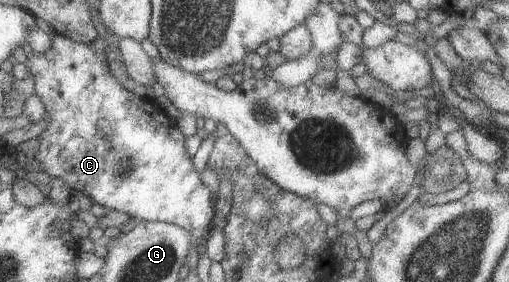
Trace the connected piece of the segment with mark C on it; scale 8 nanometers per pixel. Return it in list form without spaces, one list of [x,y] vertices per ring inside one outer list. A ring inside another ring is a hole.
[[[108,30],[108,37],[106,41],[104,39],[97,39],[91,44],[85,44],[82,42],[77,42],[56,33],[50,35],[51,48],[45,52],[30,52],[27,54],[26,67],[29,69],[29,73],[32,73],[35,77],[35,94],[39,97],[40,101],[43,102],[45,111],[47,112],[47,117],[49,122],[47,123],[46,129],[41,133],[41,140],[39,141],[39,148],[35,153],[35,159],[37,159],[40,164],[40,169],[43,171],[44,176],[57,177],[64,181],[71,190],[76,189],[86,194],[93,203],[98,203],[104,207],[110,207],[111,210],[119,211],[123,214],[128,214],[130,217],[138,220],[146,220],[147,222],[168,222],[171,224],[179,225],[189,232],[208,232],[212,227],[212,217],[214,215],[214,201],[213,195],[210,188],[203,182],[203,177],[201,174],[196,173],[194,169],[194,163],[192,163],[191,157],[188,155],[185,141],[186,138],[184,133],[178,129],[175,123],[175,119],[171,118],[165,109],[162,109],[155,99],[143,98],[142,96],[136,95],[132,91],[128,91],[126,87],[120,84],[120,81],[113,77],[110,70],[104,61],[108,57],[106,53],[106,45],[108,43],[113,44],[113,46],[119,47],[120,38],[111,30]],[[129,165],[129,170],[124,170],[122,172],[122,166],[126,167]]]

